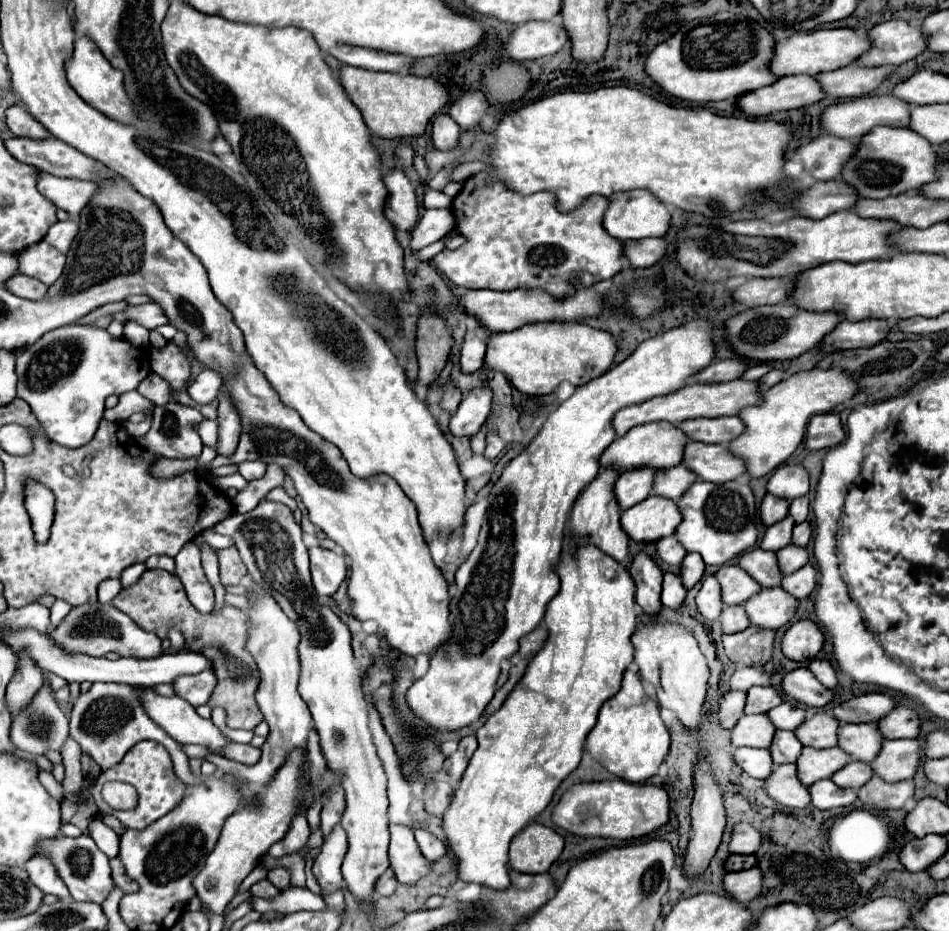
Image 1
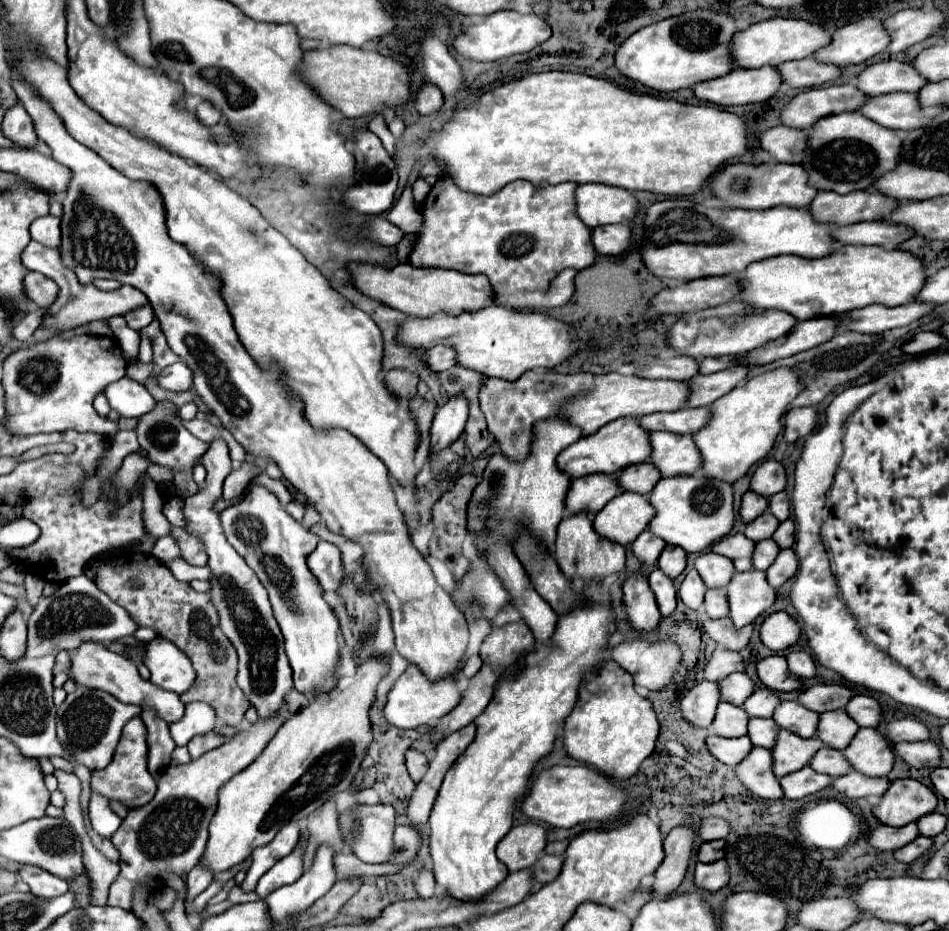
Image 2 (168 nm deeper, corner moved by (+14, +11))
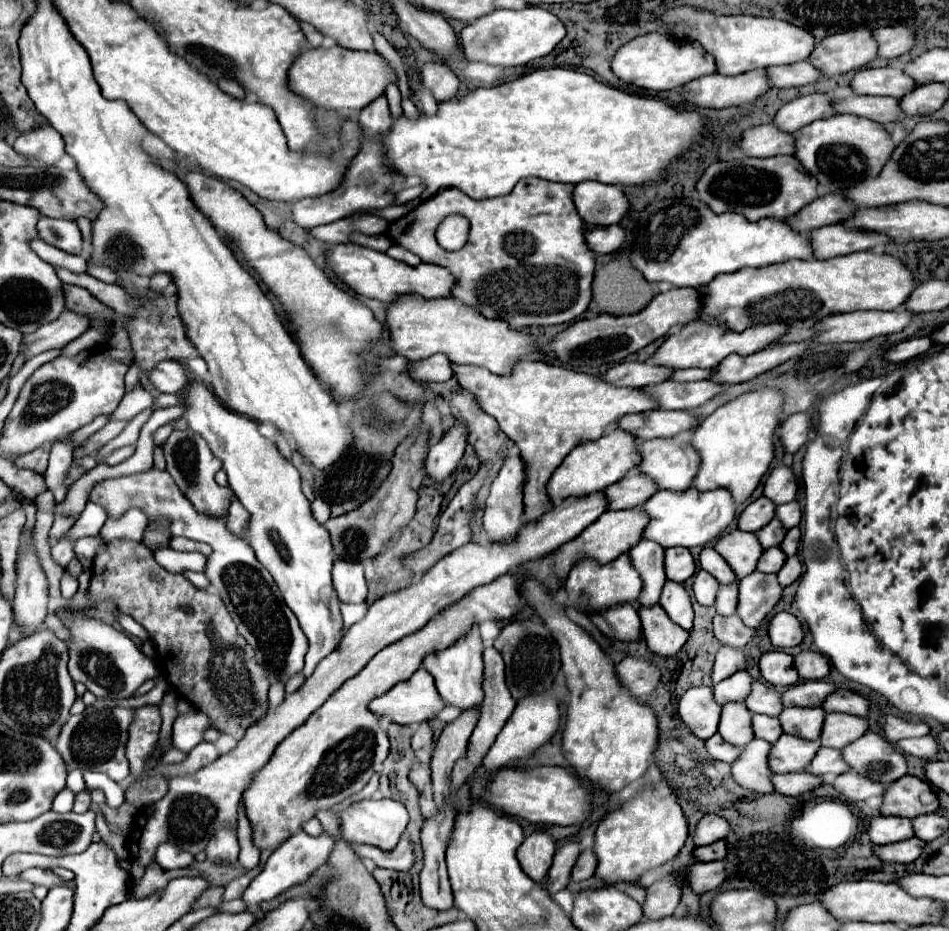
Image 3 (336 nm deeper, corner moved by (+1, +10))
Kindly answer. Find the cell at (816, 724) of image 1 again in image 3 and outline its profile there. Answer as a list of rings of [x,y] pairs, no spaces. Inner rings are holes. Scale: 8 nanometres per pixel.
[[[783,708],[779,714],[779,722],[785,734],[793,734],[805,740],[817,740],[823,728],[825,712],[823,708]]]

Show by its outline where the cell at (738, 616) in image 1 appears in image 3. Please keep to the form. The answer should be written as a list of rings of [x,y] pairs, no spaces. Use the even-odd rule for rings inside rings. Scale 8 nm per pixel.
[[[737,582],[719,586],[717,600],[715,600],[715,610],[717,610],[721,616],[735,614],[735,610],[737,610],[737,600],[739,600],[739,594],[737,594]]]

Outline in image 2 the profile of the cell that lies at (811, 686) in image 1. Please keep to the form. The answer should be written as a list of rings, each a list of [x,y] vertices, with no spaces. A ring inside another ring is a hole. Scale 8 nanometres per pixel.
[[[772,655],[772,657],[762,659],[758,663],[758,677],[772,691],[796,691],[796,689],[784,689],[784,687],[800,689],[800,685],[802,685],[802,679],[796,679],[788,673],[784,655]]]

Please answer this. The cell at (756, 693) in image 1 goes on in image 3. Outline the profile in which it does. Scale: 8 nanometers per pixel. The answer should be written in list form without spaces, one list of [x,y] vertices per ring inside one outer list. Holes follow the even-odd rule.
[[[741,670],[735,676],[729,676],[723,682],[713,686],[715,702],[721,706],[727,702],[743,702],[745,696],[749,694],[751,684],[753,684],[753,678],[745,670]]]

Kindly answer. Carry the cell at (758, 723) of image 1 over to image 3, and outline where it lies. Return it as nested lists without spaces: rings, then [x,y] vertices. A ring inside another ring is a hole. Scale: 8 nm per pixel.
[[[729,702],[721,710],[721,720],[719,720],[719,734],[733,746],[743,748],[749,744],[753,736],[753,728],[749,724],[751,712],[745,708],[743,702]]]

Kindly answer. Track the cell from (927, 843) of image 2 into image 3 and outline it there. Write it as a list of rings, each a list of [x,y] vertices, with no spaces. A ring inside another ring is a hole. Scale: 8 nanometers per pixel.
[[[907,838],[895,844],[885,844],[885,846],[875,846],[873,854],[885,862],[899,862],[899,864],[911,864],[919,858],[923,852],[925,842],[917,838]]]

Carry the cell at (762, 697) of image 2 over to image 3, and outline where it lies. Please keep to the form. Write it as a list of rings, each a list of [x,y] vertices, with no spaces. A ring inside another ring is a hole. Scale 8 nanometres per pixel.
[[[753,682],[753,688],[751,688],[749,696],[745,698],[745,706],[749,708],[749,712],[767,714],[767,716],[779,716],[783,710],[779,692],[775,692],[773,688],[769,688],[761,682]]]

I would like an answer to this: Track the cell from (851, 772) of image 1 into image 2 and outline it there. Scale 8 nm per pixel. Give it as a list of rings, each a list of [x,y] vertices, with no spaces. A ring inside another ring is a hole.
[[[824,747],[820,749],[812,761],[810,761],[810,767],[818,773],[826,773],[830,777],[840,777],[840,775],[846,775],[844,771],[824,771],[824,769],[850,769],[852,771],[852,765],[848,763],[848,759],[838,751],[838,749],[832,749],[832,747]]]

